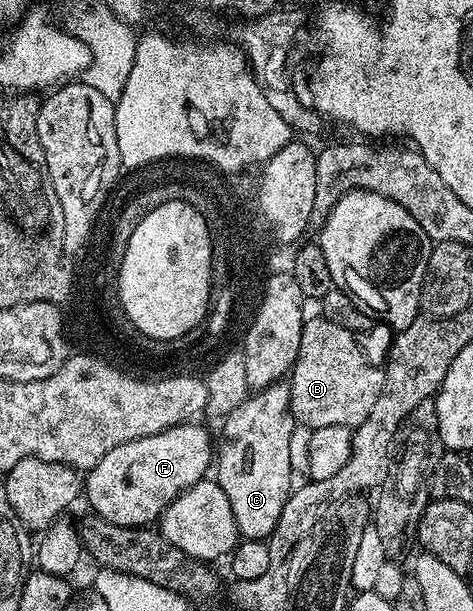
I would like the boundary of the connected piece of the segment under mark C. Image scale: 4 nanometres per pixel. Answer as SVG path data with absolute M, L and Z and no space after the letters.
M281 379L267 385L265 389L255 390L244 400L242 407L234 407L234 411L223 418L222 425L224 434L218 437L218 452L214 457L214 480L222 487L222 491L226 491L226 499L230 499L230 511L234 511L234 521L241 538L245 541L265 540L274 531L274 527L278 527L282 507L286 507L294 488L290 435L296 430L297 424L290 407L288 381Z

